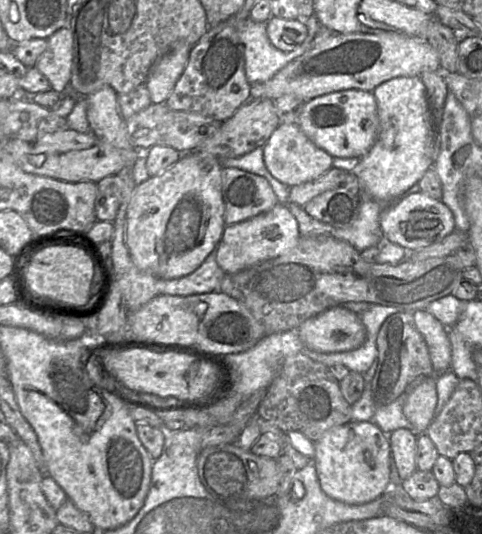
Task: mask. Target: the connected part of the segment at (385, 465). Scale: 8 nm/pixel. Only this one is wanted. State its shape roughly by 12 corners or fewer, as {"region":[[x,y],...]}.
{"region":[[372,421],[315,442],[328,497],[369,503],[390,488],[389,437]]}

